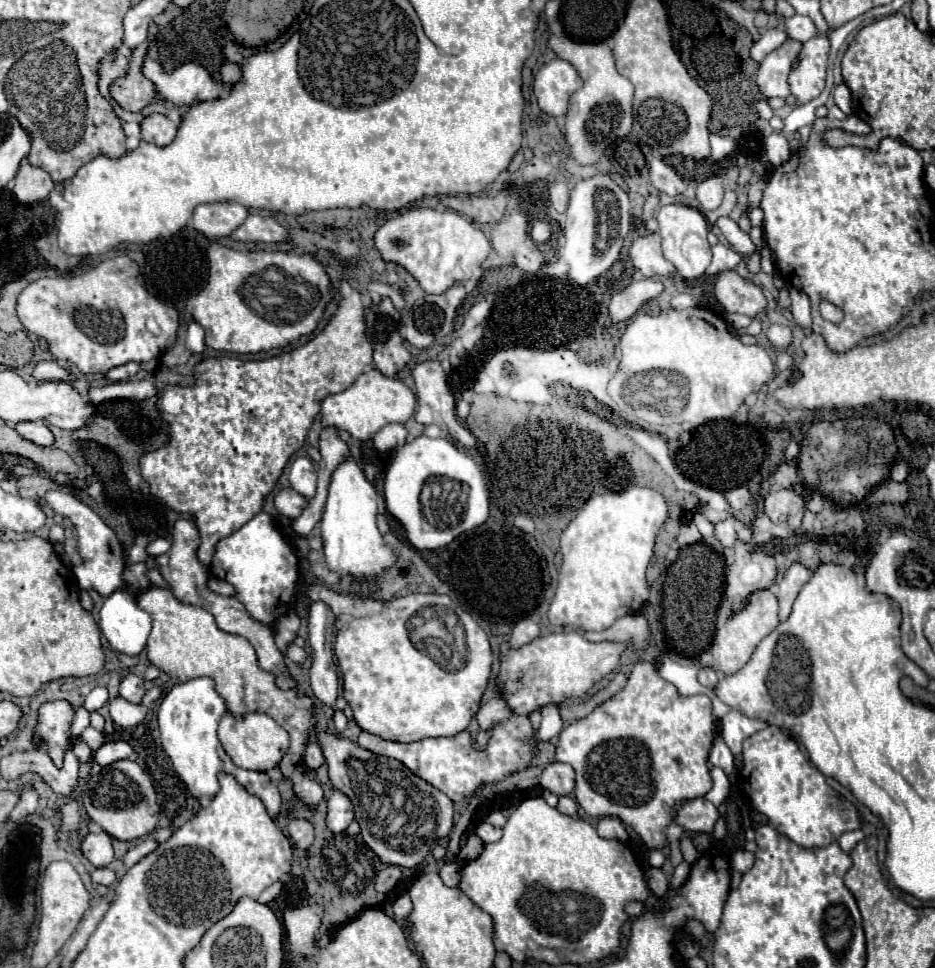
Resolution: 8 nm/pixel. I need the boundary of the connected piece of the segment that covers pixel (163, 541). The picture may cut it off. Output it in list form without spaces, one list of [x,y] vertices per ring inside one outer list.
[[[157,538],[156,540],[149,543],[146,547],[148,554],[152,556],[159,556],[166,553],[171,547],[171,540],[168,538]]]

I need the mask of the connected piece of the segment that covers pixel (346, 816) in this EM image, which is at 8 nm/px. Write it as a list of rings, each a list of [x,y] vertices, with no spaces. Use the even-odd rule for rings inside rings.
[[[334,792],[328,798],[328,816],[326,816],[326,824],[334,834],[344,832],[350,822],[354,820],[354,808],[352,802],[348,800],[348,796],[344,796],[342,792]]]

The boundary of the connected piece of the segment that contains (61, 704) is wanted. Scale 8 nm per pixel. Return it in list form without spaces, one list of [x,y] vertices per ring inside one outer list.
[[[66,700],[44,702],[38,708],[38,720],[34,726],[32,742],[38,750],[44,750],[52,758],[56,768],[62,768],[64,754],[74,744],[70,734],[72,720],[74,720],[74,708]]]

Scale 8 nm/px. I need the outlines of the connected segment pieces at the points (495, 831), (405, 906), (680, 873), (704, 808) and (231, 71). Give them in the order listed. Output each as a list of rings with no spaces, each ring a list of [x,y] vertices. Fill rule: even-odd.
[[[478,822],[472,832],[474,832],[484,844],[496,842],[496,840],[500,840],[500,836],[502,836],[502,828],[496,828],[496,826],[488,824],[488,822]]]
[[[402,894],[402,896],[394,902],[392,910],[394,910],[396,918],[406,918],[406,916],[412,912],[412,900],[410,900],[410,896],[408,896],[408,894]]]
[[[682,862],[682,864],[674,870],[674,876],[672,876],[672,886],[674,886],[674,888],[678,888],[680,884],[684,884],[684,880],[688,878],[688,874],[690,874],[690,866],[688,866],[686,862]]]
[[[706,798],[688,800],[676,816],[676,824],[692,830],[692,832],[706,832],[712,834],[716,820],[720,818],[720,812],[716,806],[712,806]]]
[[[226,62],[220,72],[222,72],[222,80],[224,80],[226,84],[230,84],[230,86],[234,86],[234,84],[242,78],[240,68],[238,68],[236,64],[232,64],[232,62]]]

